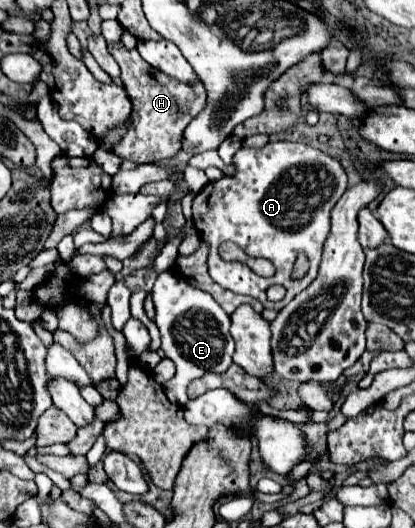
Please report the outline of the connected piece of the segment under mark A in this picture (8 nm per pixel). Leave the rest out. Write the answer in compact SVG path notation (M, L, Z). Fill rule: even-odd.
M270 141L268 145L264 145L260 149L244 149L242 147L232 157L232 165L236 169L234 175L228 175L228 177L218 179L218 181L210 181L194 197L194 219L192 221L194 221L196 231L200 233L200 239L206 241L210 247L208 269L210 269L210 275L214 277L214 281L228 291L234 291L240 295L250 295L250 297L258 299L264 307L280 311L300 293L300 289L306 289L318 275L318 267L320 267L320 259L322 259L322 247L324 247L324 241L330 233L330 211L346 191L346 173L344 173L338 159L334 159L334 157L330 157L330 155L322 153L320 149L314 149L310 145L292 143L292 141ZM224 241L236 243L248 257L264 257L264 259L272 261L276 267L276 275L266 279L266 277L256 275L246 263L222 261L218 257L218 245ZM298 253L308 255L310 271L304 279L294 281L294 279L290 279L290 273L294 269L294 261L296 261ZM270 285L284 285L286 297L278 303L268 301L266 289Z

